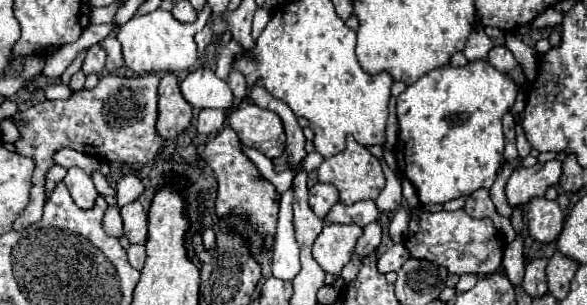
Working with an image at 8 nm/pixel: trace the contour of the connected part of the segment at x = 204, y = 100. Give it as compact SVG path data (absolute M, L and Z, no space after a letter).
M197 68L189 72L181 80L181 94L183 98L197 108L219 108L219 110L231 110L233 94L221 78L215 76L209 68Z

